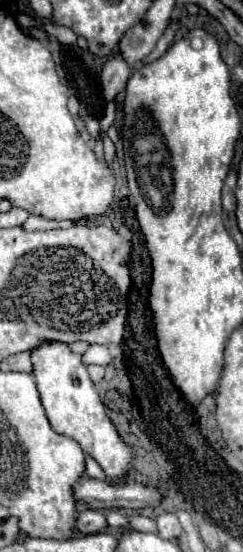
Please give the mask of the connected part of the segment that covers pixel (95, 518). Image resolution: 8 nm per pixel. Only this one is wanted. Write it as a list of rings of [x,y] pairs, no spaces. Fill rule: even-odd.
[[[83,510],[77,516],[75,526],[81,534],[95,534],[95,532],[101,532],[107,526],[107,520],[99,510]]]

